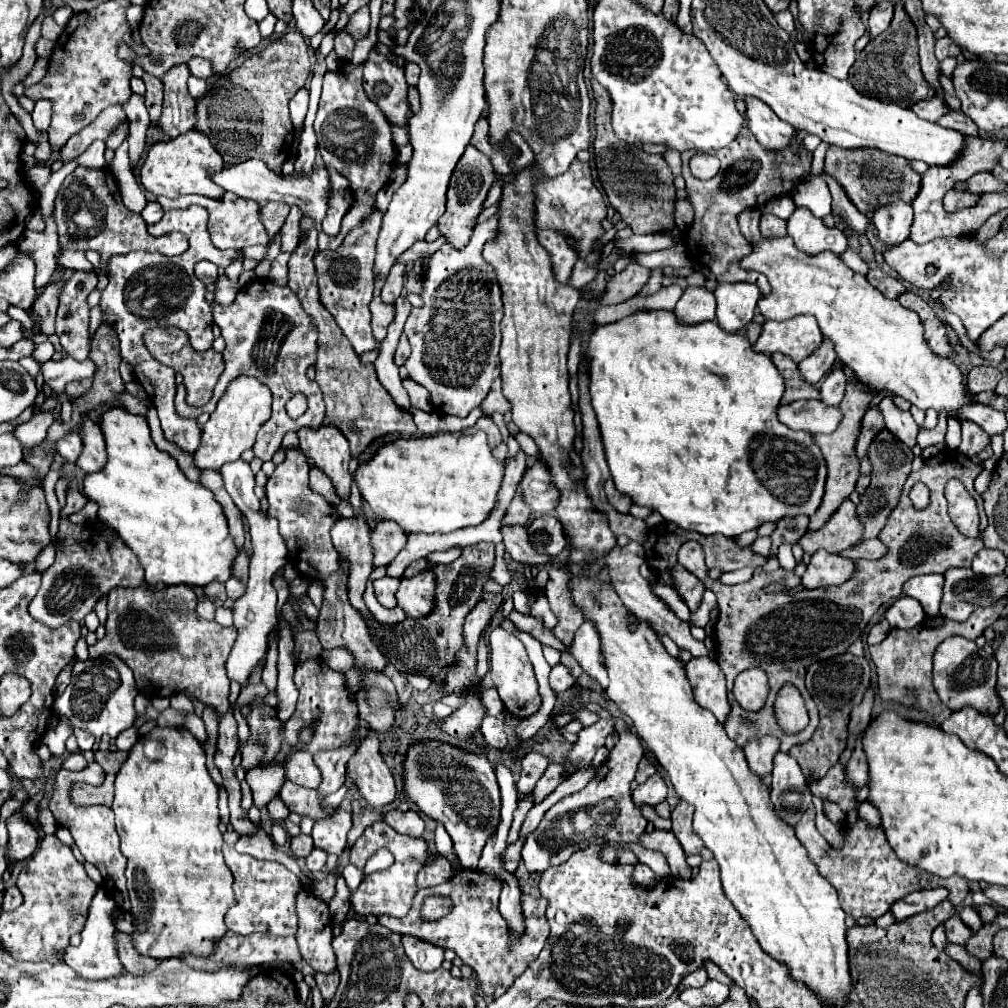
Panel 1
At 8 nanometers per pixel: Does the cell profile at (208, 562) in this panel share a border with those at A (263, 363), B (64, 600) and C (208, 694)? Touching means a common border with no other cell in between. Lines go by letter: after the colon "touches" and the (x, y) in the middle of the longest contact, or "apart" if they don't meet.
A: apart
B: touches (134, 554)
C: touches (181, 585)

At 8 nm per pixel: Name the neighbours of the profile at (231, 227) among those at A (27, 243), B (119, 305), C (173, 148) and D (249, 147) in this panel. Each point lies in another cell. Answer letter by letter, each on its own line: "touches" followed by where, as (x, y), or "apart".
A: apart
B: touches (206, 225)
C: touches (194, 193)
D: apart

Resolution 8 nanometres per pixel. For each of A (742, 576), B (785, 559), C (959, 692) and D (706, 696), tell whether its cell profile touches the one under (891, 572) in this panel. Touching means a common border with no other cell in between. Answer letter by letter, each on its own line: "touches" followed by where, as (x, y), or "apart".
A: touches (738, 583)
B: touches (786, 569)
C: apart
D: touches (727, 691)

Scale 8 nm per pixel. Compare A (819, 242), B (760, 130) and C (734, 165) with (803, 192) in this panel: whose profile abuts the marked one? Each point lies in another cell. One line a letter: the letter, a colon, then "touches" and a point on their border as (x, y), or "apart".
A: touches (810, 212)
B: apart
C: touches (798, 184)

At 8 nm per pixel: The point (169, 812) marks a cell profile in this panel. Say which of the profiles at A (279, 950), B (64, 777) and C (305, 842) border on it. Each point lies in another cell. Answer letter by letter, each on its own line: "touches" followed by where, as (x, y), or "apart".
A: touches (210, 955)
B: touches (124, 858)
C: apart

